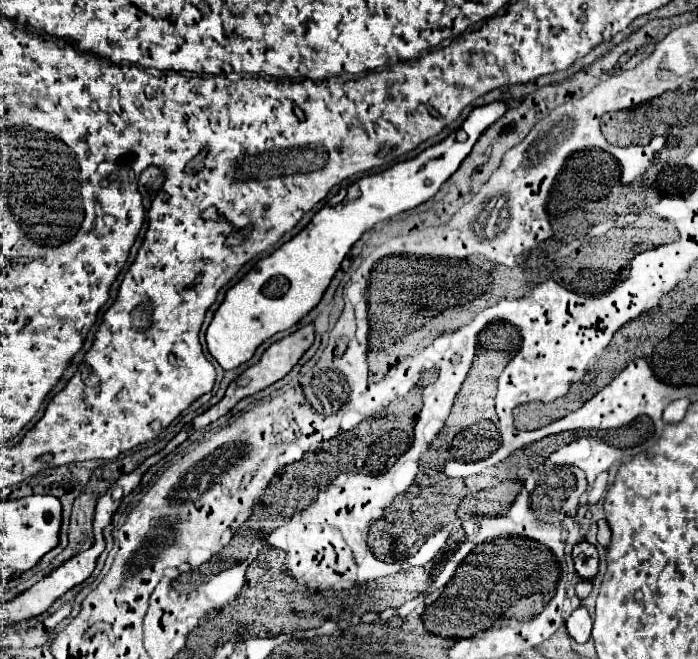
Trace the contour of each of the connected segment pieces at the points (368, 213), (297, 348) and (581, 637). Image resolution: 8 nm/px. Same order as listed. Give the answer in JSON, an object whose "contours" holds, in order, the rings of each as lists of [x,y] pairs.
{"contours":[[[[494,101],[494,103],[488,103],[488,105],[482,105],[482,107],[476,107],[468,117],[466,121],[462,123],[462,129],[464,129],[464,137],[462,141],[458,141],[456,133],[448,135],[444,141],[424,149],[420,155],[416,155],[414,159],[408,159],[408,161],[402,161],[402,163],[396,163],[392,167],[388,167],[381,173],[376,175],[366,175],[362,179],[358,179],[358,187],[362,191],[362,197],[356,199],[356,201],[348,201],[344,203],[344,195],[346,195],[346,189],[340,189],[338,195],[334,195],[316,215],[314,219],[310,221],[310,225],[306,229],[302,229],[296,237],[292,237],[288,243],[284,243],[280,249],[276,249],[272,255],[260,259],[256,263],[256,267],[252,267],[234,287],[230,287],[226,291],[226,297],[222,301],[222,305],[218,307],[218,311],[214,313],[214,319],[206,331],[206,343],[208,343],[208,351],[210,355],[220,363],[222,369],[236,369],[240,363],[246,363],[252,359],[254,351],[266,341],[270,339],[274,333],[278,331],[286,331],[290,329],[292,325],[296,325],[306,313],[310,313],[322,299],[326,287],[330,285],[334,273],[338,271],[340,263],[344,261],[344,257],[348,255],[348,251],[352,249],[352,245],[366,233],[370,231],[376,223],[382,223],[382,221],[388,221],[390,217],[402,213],[402,211],[408,211],[408,209],[414,209],[422,203],[426,203],[430,197],[434,197],[438,193],[438,189],[442,187],[442,183],[460,167],[460,163],[464,161],[464,157],[472,151],[474,143],[478,141],[478,137],[492,125],[496,123],[506,111],[510,109],[510,103],[508,101]]],[[[306,325],[306,327],[298,329],[296,333],[292,333],[292,335],[284,337],[284,339],[272,343],[272,345],[264,351],[264,355],[262,355],[262,359],[260,359],[258,363],[250,365],[250,367],[248,367],[238,379],[234,379],[234,381],[228,385],[226,395],[224,395],[216,405],[212,405],[208,411],[204,411],[202,415],[198,415],[198,417],[192,421],[194,429],[202,429],[202,427],[206,427],[208,423],[212,423],[212,421],[216,421],[218,417],[226,415],[226,413],[228,413],[228,411],[230,411],[240,399],[244,399],[244,397],[248,397],[248,395],[254,395],[254,393],[266,389],[268,385],[280,381],[286,373],[290,373],[290,369],[298,363],[298,359],[300,359],[300,357],[304,355],[304,351],[312,345],[312,341],[314,341],[314,327],[312,327],[312,325]]],[[[578,607],[576,611],[572,611],[566,619],[566,629],[570,637],[574,637],[578,643],[588,641],[590,631],[592,631],[592,621],[590,621],[588,611],[584,607]]]]}

